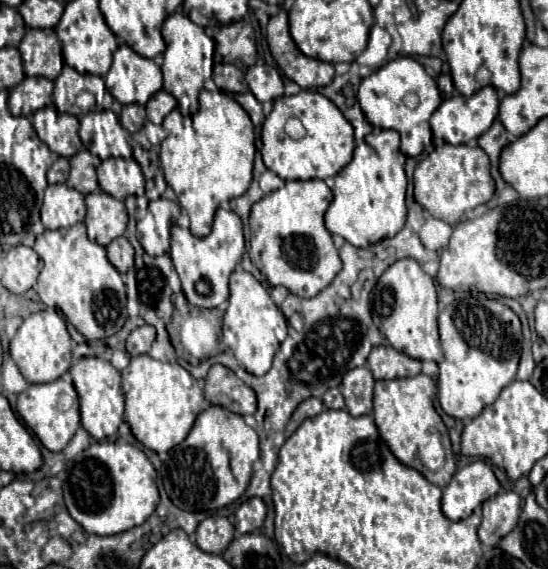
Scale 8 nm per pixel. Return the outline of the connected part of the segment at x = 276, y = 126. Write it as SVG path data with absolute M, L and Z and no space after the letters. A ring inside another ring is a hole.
M301 91L297 95L283 95L275 99L273 111L263 123L261 131L263 139L263 161L267 169L275 171L281 179L327 179L335 177L349 161L355 149L353 143L353 127L343 117L343 113L329 101L325 95L317 91ZM289 117L301 119L307 135L301 139L291 139L283 125Z

